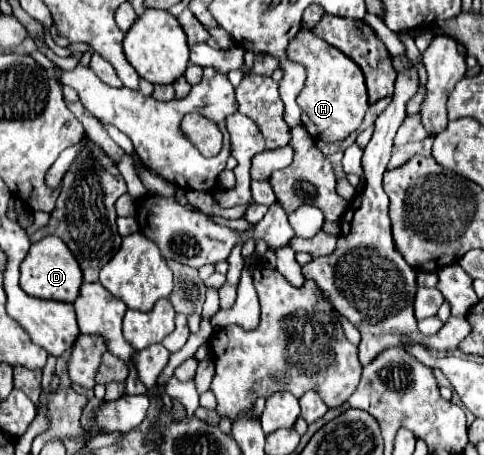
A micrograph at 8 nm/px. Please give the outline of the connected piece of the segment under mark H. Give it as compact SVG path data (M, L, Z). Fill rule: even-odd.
M301 28L287 47L290 62L298 62L306 68L306 84L298 94L298 104L302 108L302 124L308 134L316 140L338 142L348 134L356 132L368 110L368 96L364 86L364 74L358 66L340 54L334 46L316 38L309 29Z

